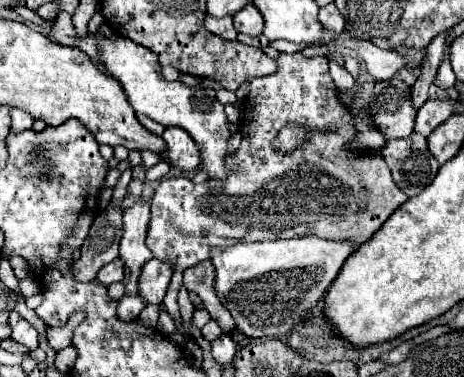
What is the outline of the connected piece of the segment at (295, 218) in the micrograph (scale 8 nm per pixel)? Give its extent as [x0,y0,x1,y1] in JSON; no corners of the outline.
[145,53,407,325]

